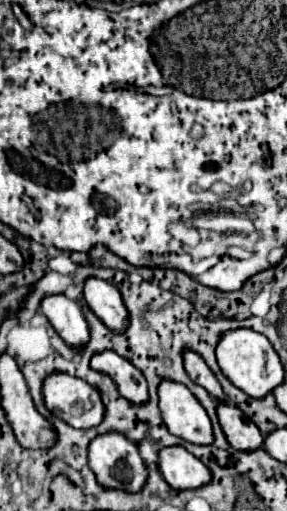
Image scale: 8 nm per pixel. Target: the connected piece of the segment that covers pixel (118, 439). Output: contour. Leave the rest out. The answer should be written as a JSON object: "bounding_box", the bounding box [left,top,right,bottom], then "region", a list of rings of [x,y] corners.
{"bounding_box":[88,432,148,492],"region":[[[108,432],[94,438],[88,446],[88,464],[96,474],[96,480],[102,488],[108,490],[124,490],[124,492],[140,492],[148,480],[148,470],[144,460],[140,458],[138,446],[132,444],[126,436],[118,432]]]}

